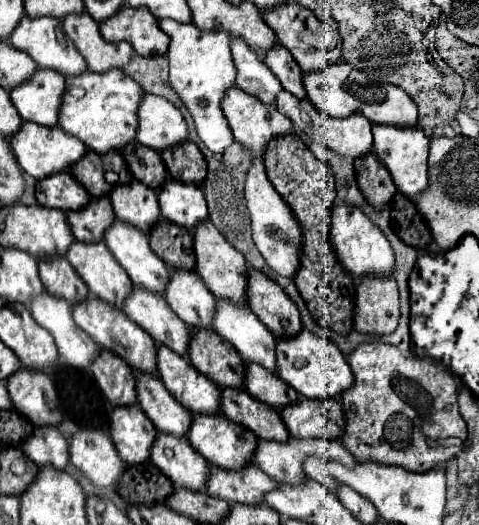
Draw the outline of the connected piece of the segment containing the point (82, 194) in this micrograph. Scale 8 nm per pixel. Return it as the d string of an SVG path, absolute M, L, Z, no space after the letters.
M58 173L54 177L38 181L36 199L38 205L60 209L64 213L82 211L90 203L88 191L70 173Z

